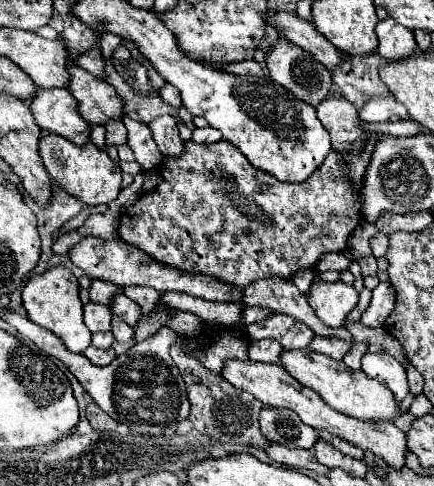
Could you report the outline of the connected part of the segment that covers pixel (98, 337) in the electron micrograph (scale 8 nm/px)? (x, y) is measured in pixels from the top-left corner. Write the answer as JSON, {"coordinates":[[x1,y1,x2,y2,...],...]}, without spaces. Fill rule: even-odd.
{"coordinates":[[108,331,108,333,94,333,92,335,92,345,98,347,98,349,110,349,114,343,114,335]]}

